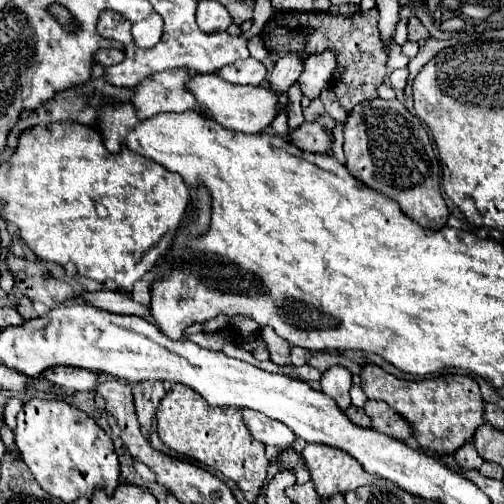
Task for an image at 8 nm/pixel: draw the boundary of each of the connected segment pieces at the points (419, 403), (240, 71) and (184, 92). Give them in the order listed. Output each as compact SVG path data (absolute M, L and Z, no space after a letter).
M366 364L362 368L362 390L370 400L382 400L412 422L414 438L420 448L432 450L436 454L454 454L462 444L474 438L474 432L484 424L484 400L480 388L472 376L464 374L444 374L424 380L400 380L384 372L376 364Z
M248 58L234 62L232 66L224 66L220 70L220 76L230 84L262 84L266 78L266 68L262 62Z
M180 68L180 70L164 70L162 74L154 74L148 82L142 82L132 98L132 104L136 108L136 114L140 120L158 116L162 112L186 112L186 110L194 110L194 94L188 90L188 80L194 74Z

